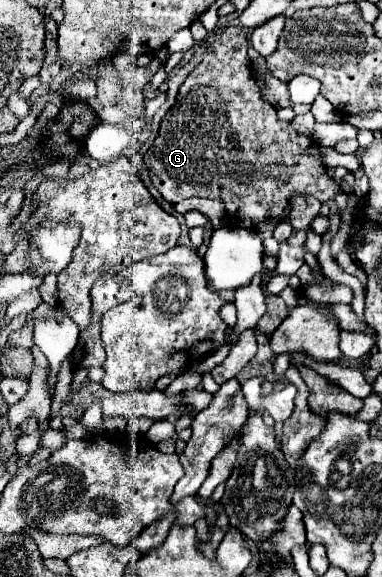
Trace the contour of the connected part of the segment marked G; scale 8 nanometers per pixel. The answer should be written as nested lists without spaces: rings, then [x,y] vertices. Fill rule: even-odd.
[[[226,27],[206,45],[204,59],[182,83],[176,103],[160,123],[154,145],[144,155],[144,163],[154,187],[168,203],[178,203],[188,197],[218,197],[228,217],[232,215],[242,227],[252,229],[258,229],[266,217],[274,217],[278,223],[288,221],[290,199],[296,193],[310,193],[320,203],[326,203],[338,191],[338,183],[324,173],[318,145],[310,137],[298,135],[290,123],[282,123],[276,107],[260,99],[260,87],[252,75],[252,61],[248,57],[248,37],[242,27]]]

